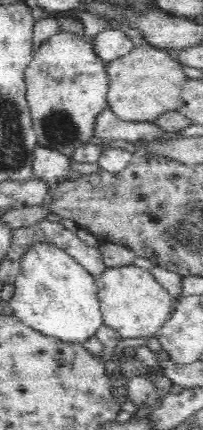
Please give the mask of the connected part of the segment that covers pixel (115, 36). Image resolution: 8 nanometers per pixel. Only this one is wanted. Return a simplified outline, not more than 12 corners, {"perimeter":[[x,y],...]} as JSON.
{"perimeter":[[104,29],[90,38],[104,65],[127,55],[133,42],[122,30]]}

